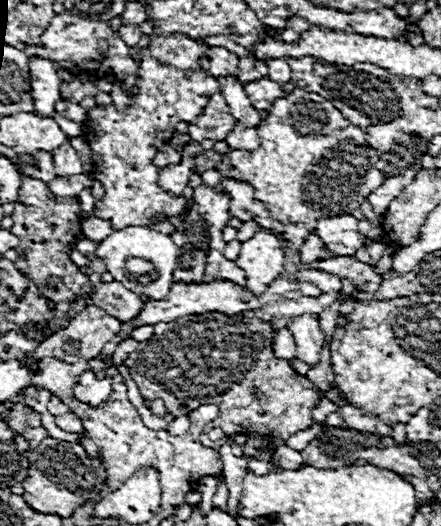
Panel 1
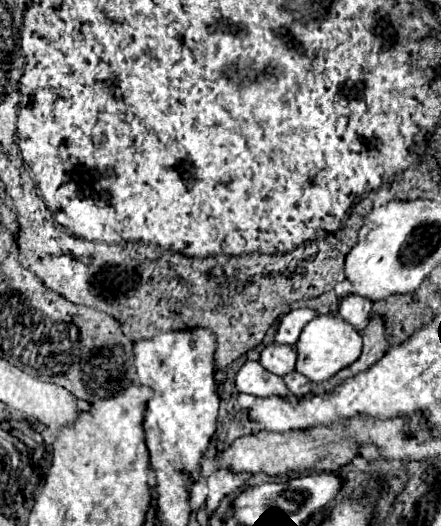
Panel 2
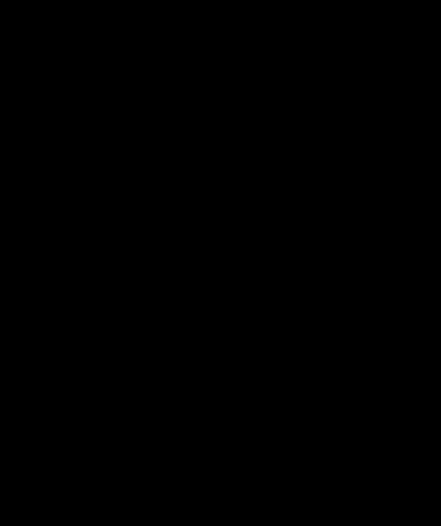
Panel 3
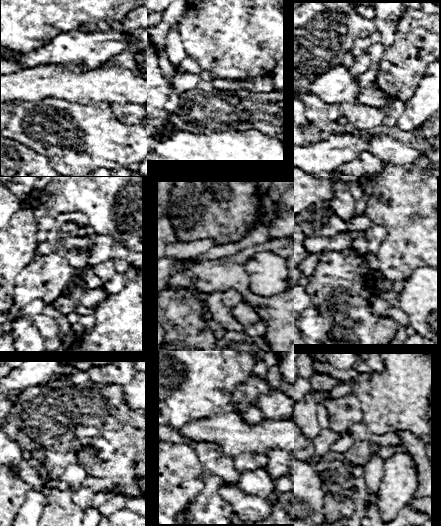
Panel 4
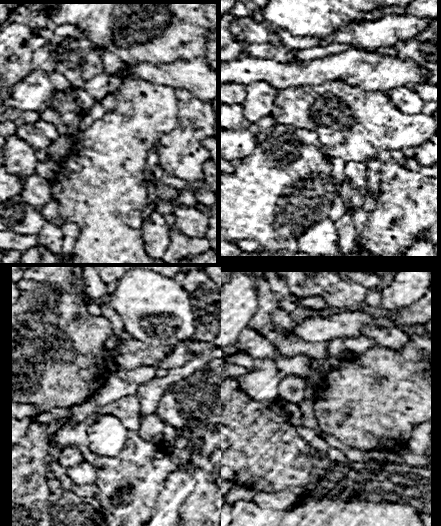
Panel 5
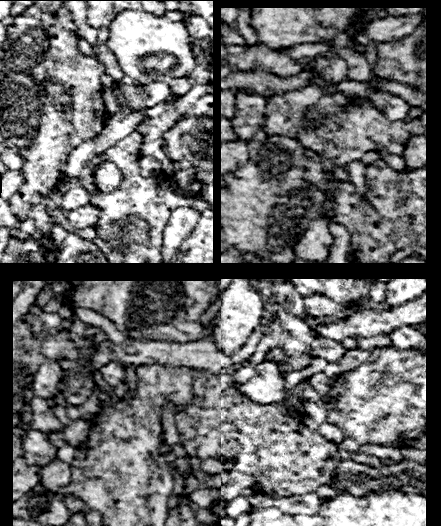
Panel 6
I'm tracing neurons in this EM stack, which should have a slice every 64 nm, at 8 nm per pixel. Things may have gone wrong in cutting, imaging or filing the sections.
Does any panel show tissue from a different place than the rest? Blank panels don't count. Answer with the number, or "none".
2

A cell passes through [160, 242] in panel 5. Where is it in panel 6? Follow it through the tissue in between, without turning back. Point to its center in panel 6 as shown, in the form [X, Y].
[182, 521]

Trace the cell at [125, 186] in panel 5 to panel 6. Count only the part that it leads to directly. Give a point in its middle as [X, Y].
[120, 471]

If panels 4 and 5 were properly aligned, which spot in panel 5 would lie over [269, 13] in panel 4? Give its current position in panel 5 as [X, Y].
[403, 384]

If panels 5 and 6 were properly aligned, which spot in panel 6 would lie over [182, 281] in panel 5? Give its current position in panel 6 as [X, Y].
[172, 18]

